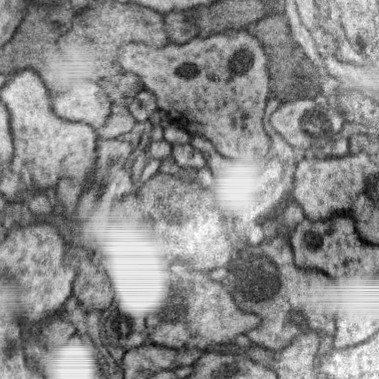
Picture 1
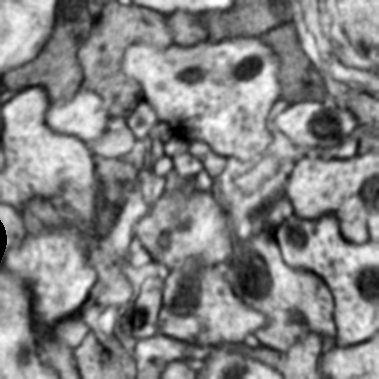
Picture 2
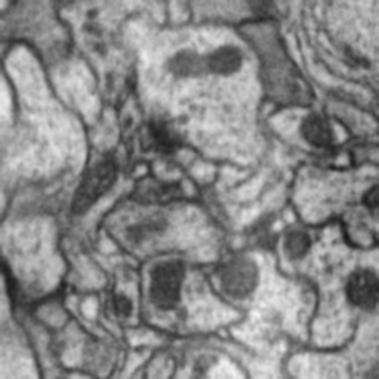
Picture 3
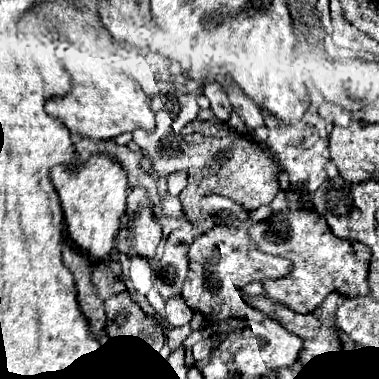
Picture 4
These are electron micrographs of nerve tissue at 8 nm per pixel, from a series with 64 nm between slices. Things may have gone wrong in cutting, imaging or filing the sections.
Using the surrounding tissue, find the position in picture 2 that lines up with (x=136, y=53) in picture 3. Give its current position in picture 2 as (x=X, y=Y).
(x=142, y=73)

